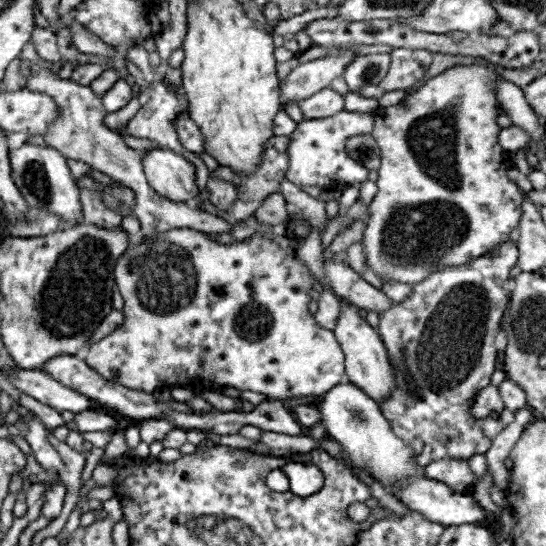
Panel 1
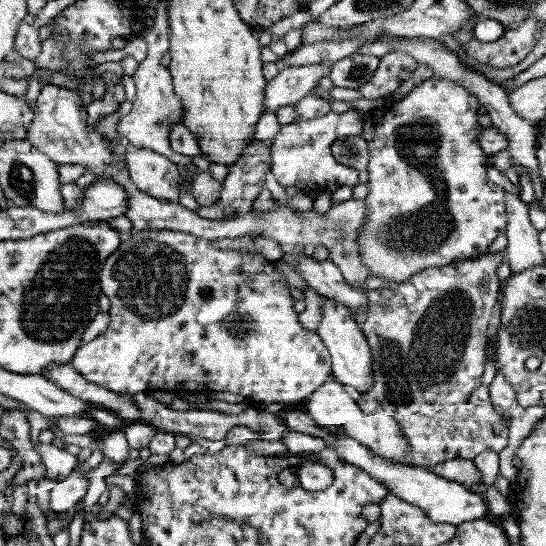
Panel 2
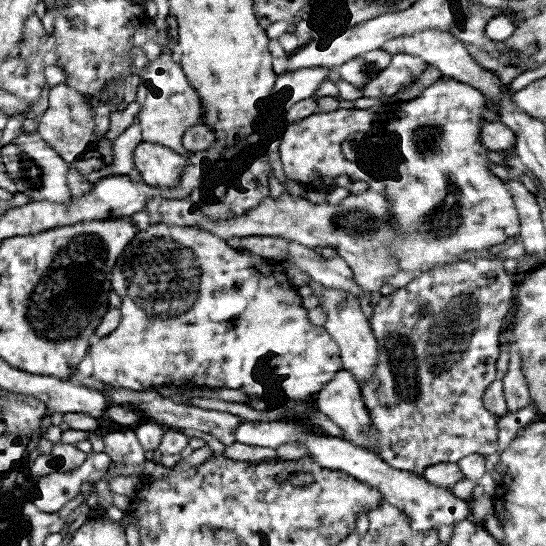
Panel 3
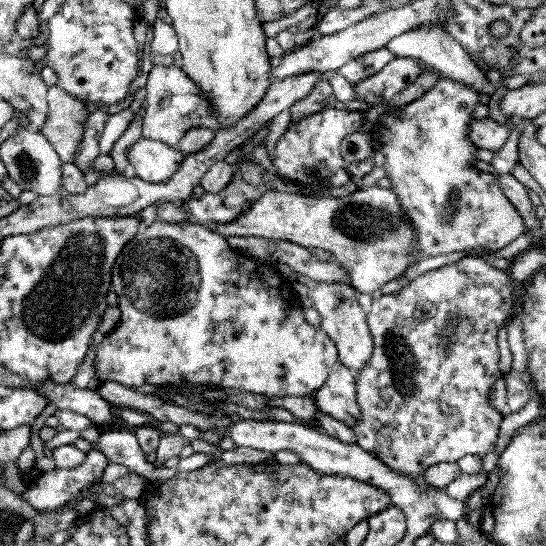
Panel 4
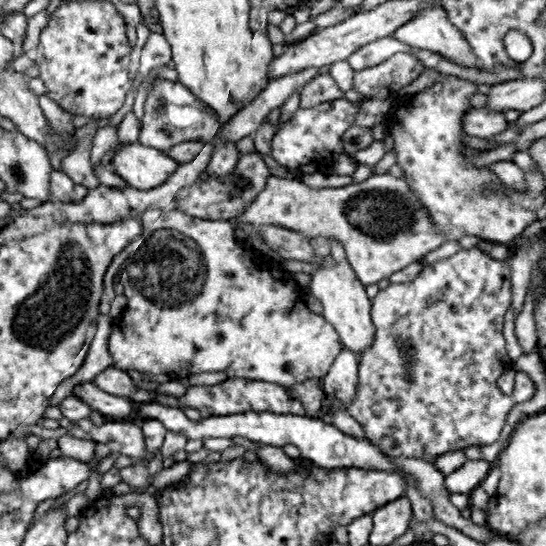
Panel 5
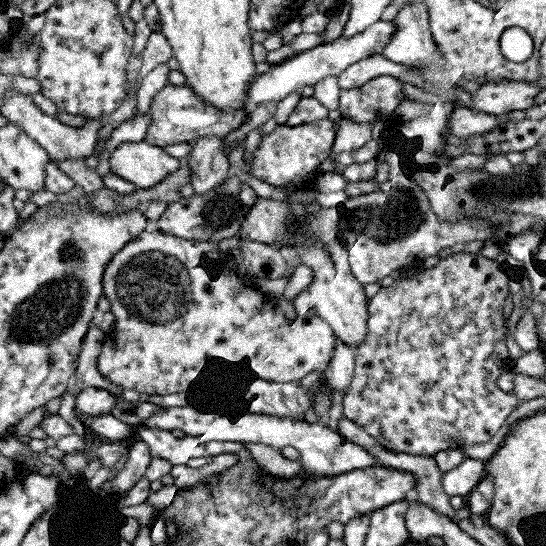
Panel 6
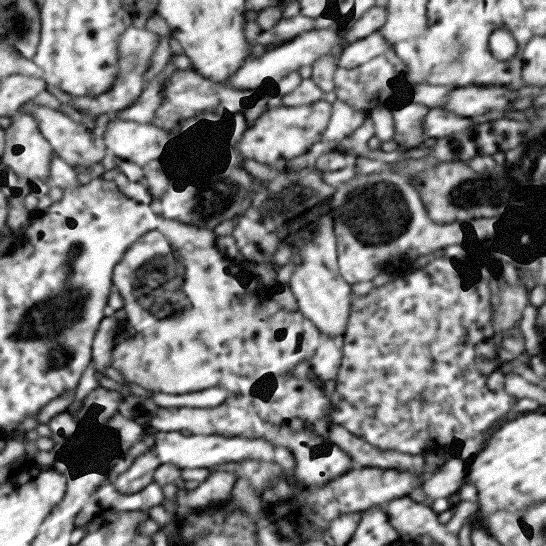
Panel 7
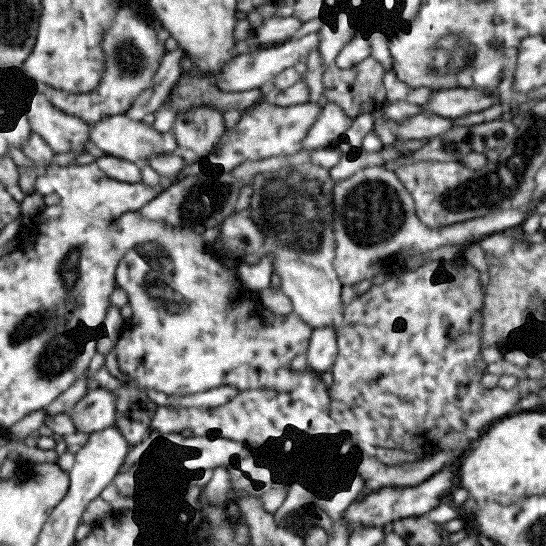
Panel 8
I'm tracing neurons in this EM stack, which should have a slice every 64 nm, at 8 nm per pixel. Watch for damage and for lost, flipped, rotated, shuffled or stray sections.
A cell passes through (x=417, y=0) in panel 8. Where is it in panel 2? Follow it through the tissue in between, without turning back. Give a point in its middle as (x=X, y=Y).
(x=523, y=136)

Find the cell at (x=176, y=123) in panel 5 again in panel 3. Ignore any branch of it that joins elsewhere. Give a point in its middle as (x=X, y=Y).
(x=172, y=105)

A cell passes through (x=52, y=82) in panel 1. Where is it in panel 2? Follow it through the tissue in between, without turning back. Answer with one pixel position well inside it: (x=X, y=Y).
(x=61, y=130)

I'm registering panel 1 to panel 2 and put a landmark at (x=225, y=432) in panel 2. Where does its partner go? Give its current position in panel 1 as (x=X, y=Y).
(x=237, y=429)

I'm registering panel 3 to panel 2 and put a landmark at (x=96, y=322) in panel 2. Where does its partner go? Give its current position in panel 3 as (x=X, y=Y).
(x=108, y=319)

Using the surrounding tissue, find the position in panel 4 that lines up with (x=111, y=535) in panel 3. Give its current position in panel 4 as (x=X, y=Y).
(x=111, y=535)

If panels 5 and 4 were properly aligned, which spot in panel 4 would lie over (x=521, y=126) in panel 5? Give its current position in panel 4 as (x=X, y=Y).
(x=515, y=136)

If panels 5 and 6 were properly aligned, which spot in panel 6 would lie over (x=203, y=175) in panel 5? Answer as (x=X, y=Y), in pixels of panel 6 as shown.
(x=191, y=195)

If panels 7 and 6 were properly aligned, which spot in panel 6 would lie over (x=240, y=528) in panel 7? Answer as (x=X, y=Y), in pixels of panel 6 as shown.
(x=240, y=509)

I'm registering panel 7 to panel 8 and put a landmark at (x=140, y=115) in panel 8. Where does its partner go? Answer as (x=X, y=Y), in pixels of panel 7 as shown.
(x=145, y=115)

